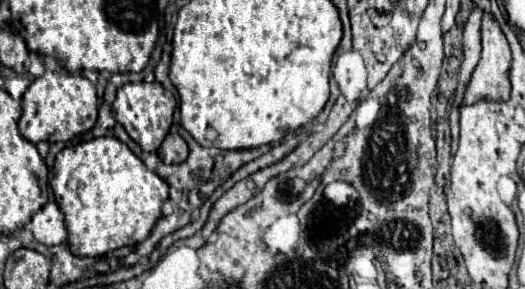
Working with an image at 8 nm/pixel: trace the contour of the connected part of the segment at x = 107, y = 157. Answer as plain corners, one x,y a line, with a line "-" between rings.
93,138
89,142
63,148
53,166
51,188
55,202
65,214
69,232
69,248
75,256
103,256
121,246
135,246
145,240
161,216
161,206
169,196
169,186
163,178
151,172
123,142
117,138

